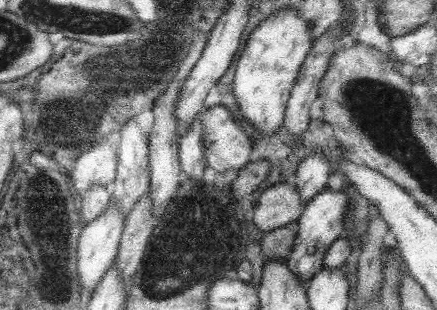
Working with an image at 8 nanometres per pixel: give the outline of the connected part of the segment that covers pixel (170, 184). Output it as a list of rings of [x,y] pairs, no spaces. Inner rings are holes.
[[[174,70],[172,82],[164,89],[164,92],[156,99],[156,103],[151,109],[153,110],[153,126],[151,132],[148,135],[148,166],[149,170],[149,191],[148,196],[151,202],[151,210],[153,210],[153,217],[159,216],[167,204],[173,199],[176,189],[179,185],[179,170],[178,166],[178,144],[177,139],[179,137],[176,133],[176,119],[173,115],[174,103],[183,83],[186,78],[178,77],[177,70]]]

